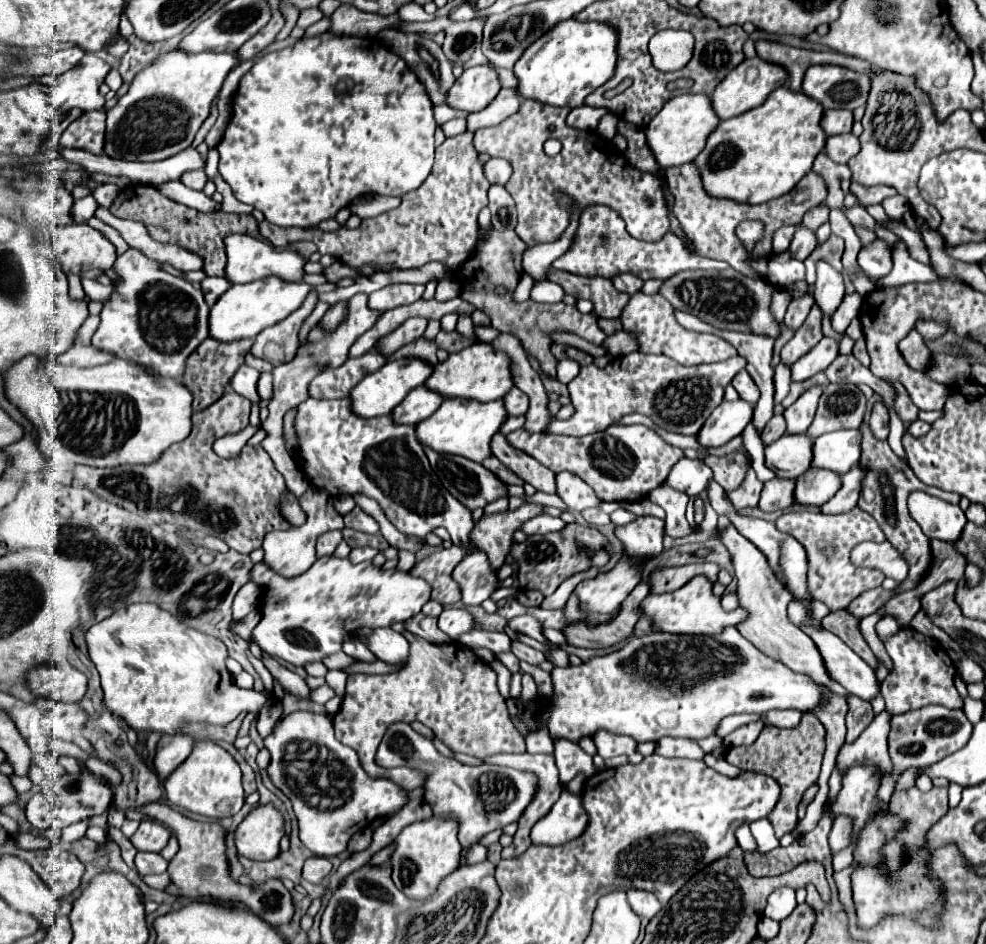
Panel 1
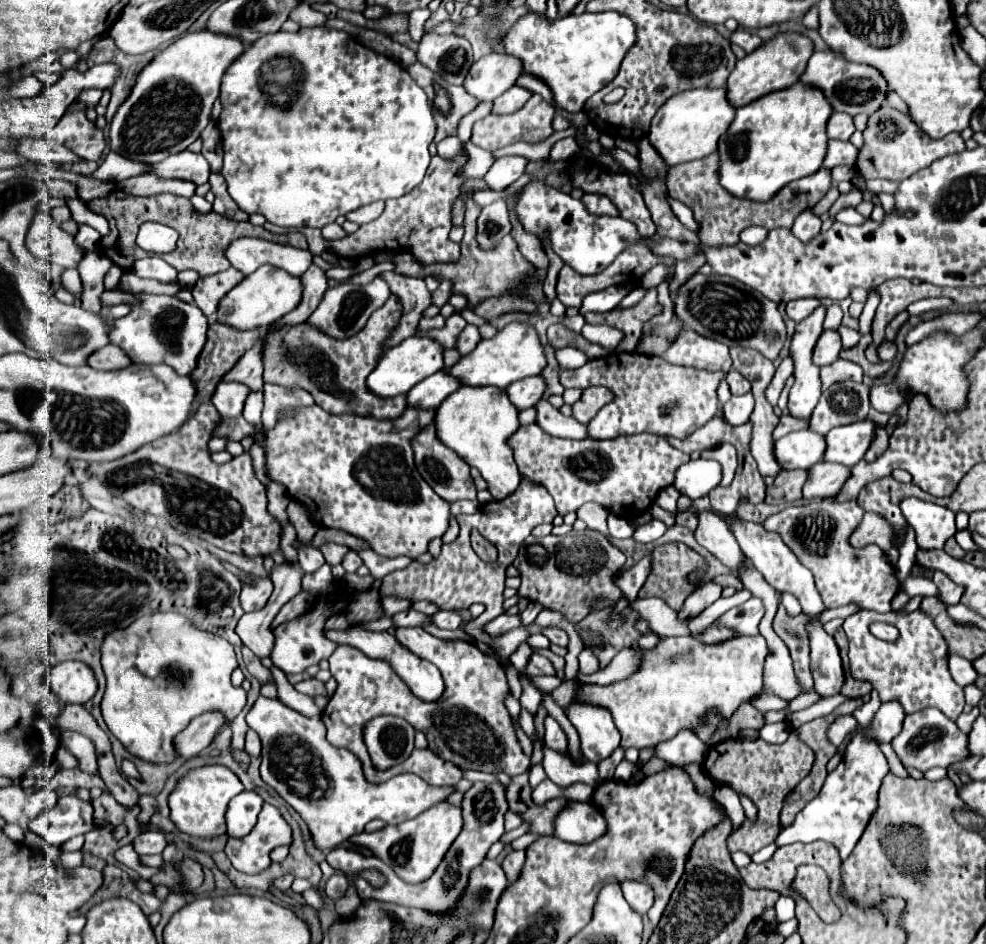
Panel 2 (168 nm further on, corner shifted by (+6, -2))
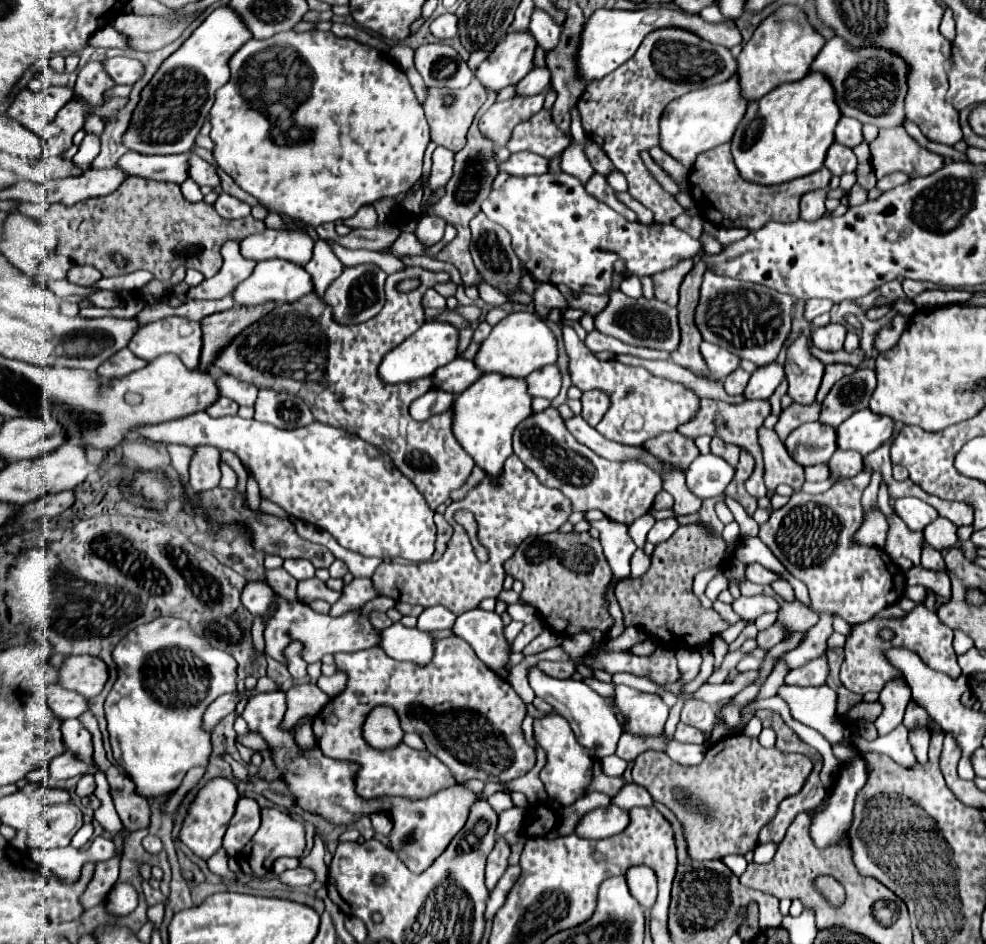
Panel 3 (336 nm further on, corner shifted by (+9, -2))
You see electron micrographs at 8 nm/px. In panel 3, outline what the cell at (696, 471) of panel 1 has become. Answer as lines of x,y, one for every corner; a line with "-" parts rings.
714,454
698,456
686,470
686,486
698,498
714,498
724,492
734,476
734,468

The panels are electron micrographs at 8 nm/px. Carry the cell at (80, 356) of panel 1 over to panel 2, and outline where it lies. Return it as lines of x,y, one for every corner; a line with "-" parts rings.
109,344
109,346
101,348
99,352
93,352
93,356
89,356
87,364
97,370
123,370
131,362
129,362
129,356
125,352
121,352
121,348
117,348
115,344

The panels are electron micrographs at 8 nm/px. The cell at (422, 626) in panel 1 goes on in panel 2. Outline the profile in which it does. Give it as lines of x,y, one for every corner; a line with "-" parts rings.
409,608
409,610
405,610
405,612
397,612
397,616
393,616
395,626
421,626
421,624
425,624
425,622
429,622
429,620
431,620
429,616
417,612
417,610
413,610
413,608

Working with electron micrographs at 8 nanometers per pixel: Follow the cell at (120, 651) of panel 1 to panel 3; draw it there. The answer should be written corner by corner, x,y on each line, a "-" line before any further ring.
162,616
162,618
158,618
158,620
152,620
152,622
148,622
148,624
142,624
142,626
134,628
134,630
130,630
130,632
116,644
116,648
114,648
114,652
112,652
112,658
114,658
116,668
118,668
118,678
116,678
116,682
114,682
114,686
112,686
110,694
108,694
108,698
106,698
106,702
104,702
104,712
106,712
106,720
108,720
108,732
110,732
110,744
112,744
114,760
116,760
116,762
126,770
126,774
132,778
132,782
136,784
138,794
142,794
142,796
146,796
146,798
148,798
148,796
162,796
162,794
168,794
168,792
176,790
176,788
182,784
182,778
184,778
184,774
186,774
190,768
194,768
194,766
206,766
212,746
210,746
210,736
208,736
208,732
204,732
204,730
200,728
202,714
204,714
206,706
208,706
210,702
214,702
220,694
232,694
232,692
236,692
236,660
234,660
228,652
224,652
224,650
220,650
220,648
214,648
206,638
198,636
198,634
186,624
186,620
178,620
178,618
172,618
172,616

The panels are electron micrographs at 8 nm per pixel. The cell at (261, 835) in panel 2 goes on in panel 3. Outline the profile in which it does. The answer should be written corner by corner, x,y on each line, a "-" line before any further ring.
262,808
262,824
258,832
252,836
248,844
248,852
244,852
244,860
248,866
242,866
246,874
252,876
264,876
272,870
272,862
280,856
302,856
306,842
304,842
304,826
298,820
292,820
288,814
276,810
276,808

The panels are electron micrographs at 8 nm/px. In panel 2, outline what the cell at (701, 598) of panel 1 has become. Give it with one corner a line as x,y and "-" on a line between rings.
751,598
745,604
729,610
727,614
723,614
719,620
721,624
735,628
741,634
757,634
757,626
761,622
761,618
765,616
765,606
761,598

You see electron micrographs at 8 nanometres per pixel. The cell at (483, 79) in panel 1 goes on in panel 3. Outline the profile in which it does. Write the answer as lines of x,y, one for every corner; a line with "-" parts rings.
510,32
510,36
506,36
496,48
494,52
476,68
474,76
482,82
482,86
486,90
492,92
500,92
506,86
518,84
532,68
532,60
534,60
534,50
536,50
536,40
530,32

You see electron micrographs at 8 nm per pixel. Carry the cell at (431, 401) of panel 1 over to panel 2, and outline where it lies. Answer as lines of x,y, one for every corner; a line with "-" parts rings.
439,370
409,390
407,404
413,404
415,408
437,408
449,394
453,394
461,386
463,384
459,378
451,376
445,370

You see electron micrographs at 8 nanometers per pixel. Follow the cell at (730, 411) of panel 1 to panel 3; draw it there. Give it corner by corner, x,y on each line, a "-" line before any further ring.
768,364
768,366
758,368
752,374
752,378
750,378
750,382
744,390
744,398
746,400
770,398
782,378
784,378
784,368
778,366
778,364

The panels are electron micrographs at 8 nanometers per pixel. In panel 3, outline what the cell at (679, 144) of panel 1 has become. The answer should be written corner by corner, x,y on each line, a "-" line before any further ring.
736,76
726,82
694,90
686,96
680,96
678,100
672,100
660,118
660,148
690,170
698,154
716,148
732,138
738,122
746,112
746,104
748,102
740,96

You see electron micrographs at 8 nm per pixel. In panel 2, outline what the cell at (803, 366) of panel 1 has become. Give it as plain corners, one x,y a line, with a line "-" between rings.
823,330
815,350
813,350
813,362
817,366
831,364
833,360
839,358
841,352
841,336
837,330

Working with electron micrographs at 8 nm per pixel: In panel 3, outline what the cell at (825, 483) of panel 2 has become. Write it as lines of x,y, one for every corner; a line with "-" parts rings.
836,450
834,456
828,462
830,468
830,476
836,480
844,480
844,478
852,478
856,474
862,472
864,464
862,464
862,456
854,450

